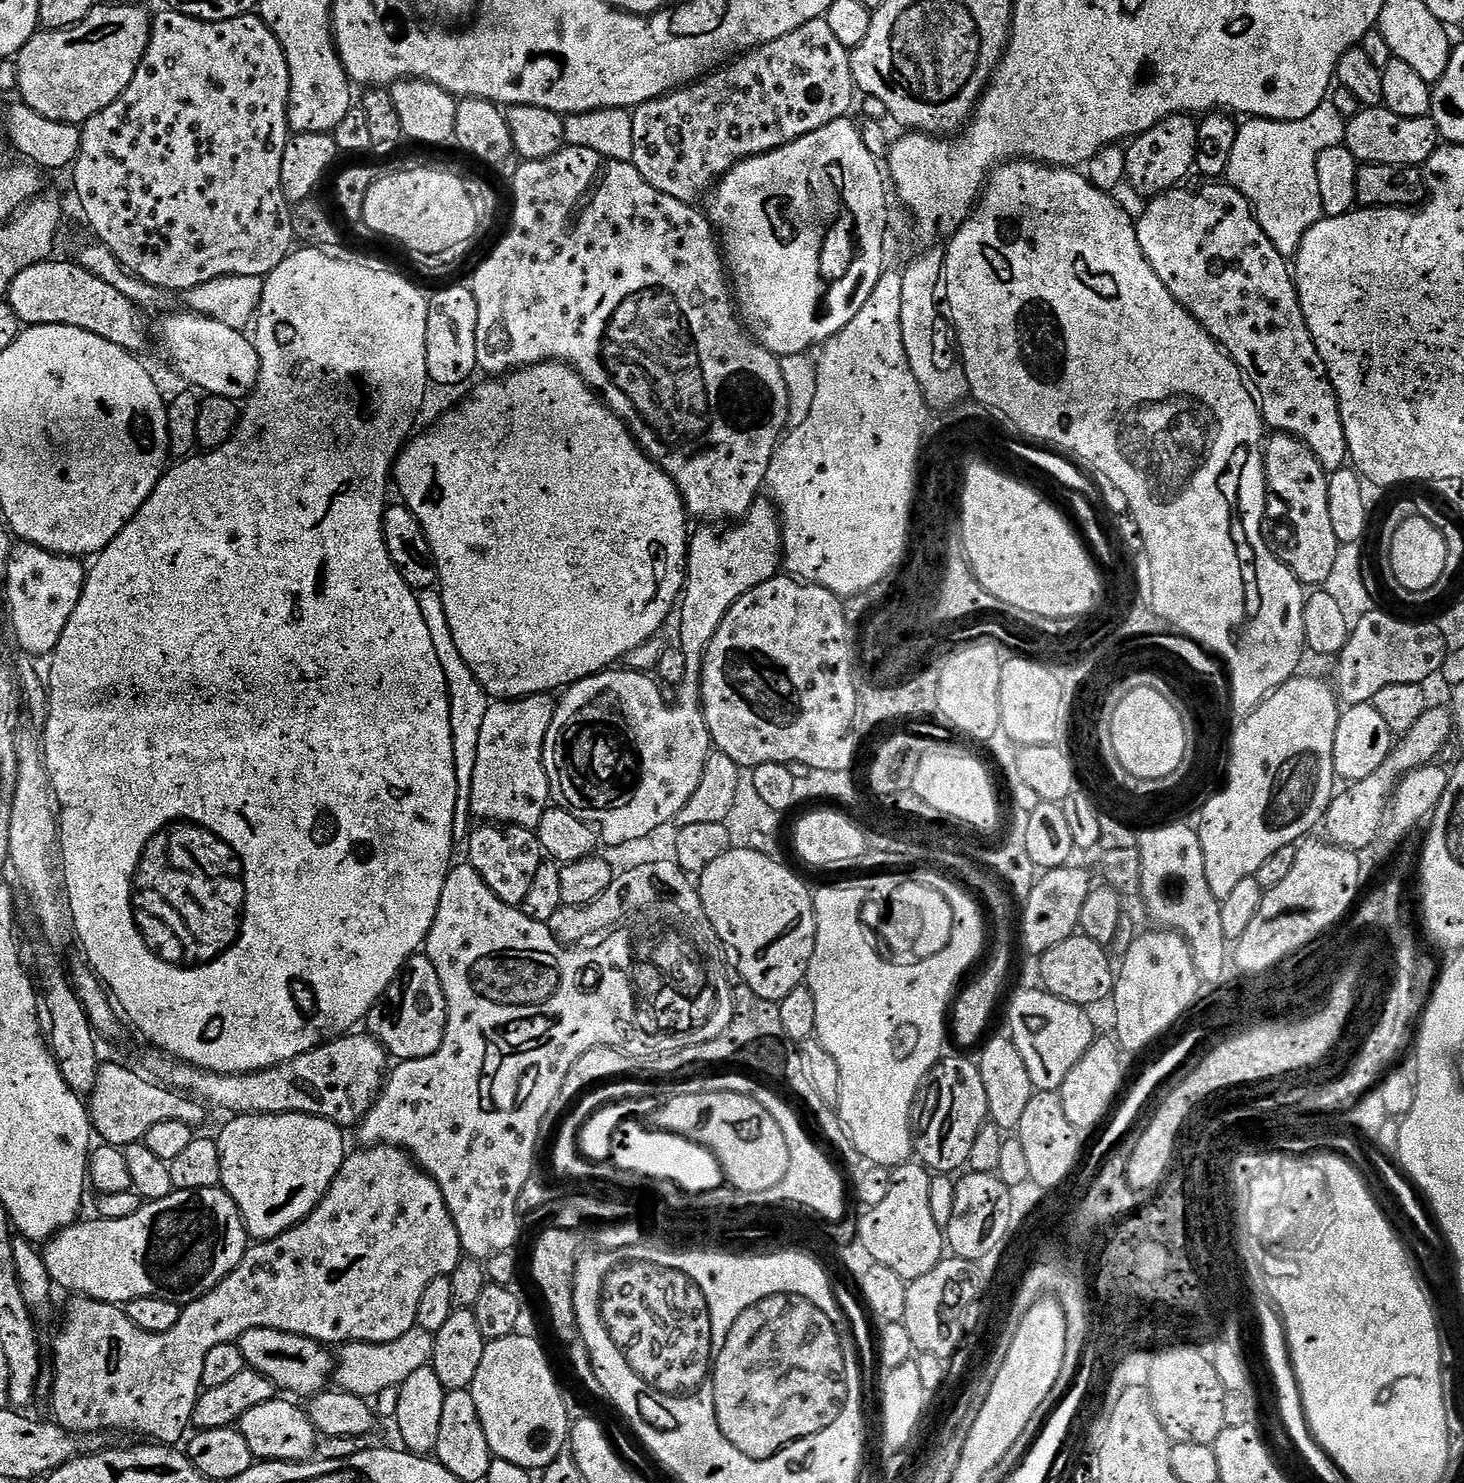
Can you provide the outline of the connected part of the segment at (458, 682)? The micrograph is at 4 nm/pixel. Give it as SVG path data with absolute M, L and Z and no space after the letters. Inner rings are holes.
M425 588L416 592L418 606L422 610L422 619L430 629L430 638L434 641L434 650L438 654L438 662L446 674L446 686L450 698L450 730L454 738L454 770L458 774L458 802L456 803L456 817L454 818L454 842L457 846L463 845L469 838L470 813L470 786L474 776L474 766L478 763L478 738L482 734L482 722L486 719L486 710L490 697L482 690L478 678L466 666L458 645L450 634L450 618L446 618L446 610L442 606L442 598L436 588Z

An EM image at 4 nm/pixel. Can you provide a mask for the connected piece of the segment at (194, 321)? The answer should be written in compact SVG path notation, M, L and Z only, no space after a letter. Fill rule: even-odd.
M179 311L157 326L156 336L165 354L176 363L177 374L188 383L185 385L210 396L225 396L237 402L251 396L260 373L255 343L249 337L247 340L241 329L226 326L209 316L199 316L197 312Z

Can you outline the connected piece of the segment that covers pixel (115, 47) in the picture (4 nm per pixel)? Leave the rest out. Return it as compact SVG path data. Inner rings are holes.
M108 2L97 3L96 7L92 9L92 13L80 24L74 24L70 28L61 28L59 30L37 31L36 35L30 38L30 42L26 42L26 46L22 46L19 56L15 57L16 69L18 70L19 99L23 103L29 104L38 114L42 114L54 122L66 122L67 124L83 126L90 118L94 118L94 114L106 110L106 106L113 104L124 93L126 86L130 86L130 82L134 78L134 74L138 70L138 66L148 49L148 39L151 33L152 16L146 9L139 8L135 3L130 6L114 6Z

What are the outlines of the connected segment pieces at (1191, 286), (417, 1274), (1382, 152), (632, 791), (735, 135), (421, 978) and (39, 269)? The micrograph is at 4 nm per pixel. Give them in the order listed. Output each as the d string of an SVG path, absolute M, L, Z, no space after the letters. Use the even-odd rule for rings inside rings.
M1208 182L1205 184L1205 188L1200 188L1197 192L1188 193L1187 187L1181 186L1172 189L1171 192L1164 192L1160 196L1151 197L1147 201L1148 209L1141 214L1140 220L1138 216L1135 221L1138 246L1142 246L1142 254L1146 254L1146 262L1150 262L1154 274L1158 274L1158 278L1162 278L1162 286L1166 286L1166 290L1170 290L1173 298L1206 329L1210 338L1216 341L1228 353L1229 358L1240 367L1240 372L1244 375L1245 381L1250 385L1251 391L1255 395L1260 416L1265 425L1272 432L1285 432L1298 438L1306 446L1310 446L1310 450L1318 458L1318 462L1324 467L1325 472L1329 474L1337 472L1340 468L1345 467L1350 460L1346 430L1342 426L1336 392L1332 388L1326 366L1314 346L1314 338L1310 338L1310 330L1306 326L1306 318L1302 314L1302 306L1296 293L1293 269L1290 267L1289 261L1282 254L1278 254L1278 250L1274 250L1274 242L1270 242L1270 238L1266 238L1262 226L1258 226L1256 217L1252 214L1252 204L1237 188L1233 188L1227 182Z
M378 1144L375 1146L365 1147L364 1152L356 1152L353 1154L345 1155L344 1164L338 1170L338 1174L334 1178L334 1182L330 1186L330 1190L322 1198L322 1202L318 1202L318 1206L305 1218L300 1224L295 1224L290 1230L286 1230L282 1234L278 1234L273 1240L262 1240L253 1243L249 1247L248 1251L244 1253L242 1262L238 1262L238 1266L234 1269L230 1275L223 1280L218 1286L214 1286L214 1290L210 1290L202 1298L198 1298L194 1302L183 1305L180 1309L180 1317L178 1323L173 1326L170 1330L166 1330L166 1334L150 1334L146 1330L142 1330L138 1326L134 1326L134 1322L130 1322L128 1315L124 1313L123 1307L119 1304L107 1304L101 1300L92 1300L89 1296L77 1295L68 1304L68 1313L64 1316L64 1325L60 1328L60 1337L56 1340L56 1366L54 1365L54 1371L52 1373L52 1390L50 1395L50 1402L52 1402L52 1412L54 1415L55 1423L59 1424L60 1427L71 1432L73 1434L108 1434L108 1431L113 1428L116 1432L137 1432L138 1435L144 1436L140 1438L147 1438L149 1441L155 1442L161 1446L176 1446L179 1445L179 1440L183 1441L185 1437L189 1435L188 1428L193 1427L192 1415L196 1409L196 1403L200 1400L200 1394L202 1391L202 1385L200 1379L202 1378L202 1366L206 1363L206 1354L210 1354L210 1350L214 1350L214 1346L219 1344L235 1344L239 1341L242 1334L246 1334L246 1330L254 1330L255 1328L269 1328L270 1330L282 1330L283 1332L289 1332L290 1334L298 1334L299 1336L305 1336L311 1340L319 1340L321 1344L325 1346L343 1345L345 1342L355 1342L358 1344L385 1344L386 1342L394 1342L394 1338L402 1338L402 1334L406 1334L411 1328L416 1327L416 1315L418 1314L418 1302L422 1302L422 1294L426 1294L426 1286L430 1286L430 1282L434 1282L434 1278L439 1276L451 1276L452 1271L458 1266L458 1262L462 1259L462 1249L460 1246L460 1239L458 1238L458 1230L454 1226L454 1218L450 1214L450 1210L446 1206L446 1202L442 1198L442 1190L438 1187L431 1176L424 1171L423 1168L419 1167L415 1160L412 1159L409 1153L405 1152L403 1148L394 1148L390 1144Z
M1385 106L1364 108L1347 121L1344 129L1344 144L1355 154L1357 161L1365 164L1422 166L1436 153L1440 143L1431 115L1400 117Z
M756 499L746 515L741 516L739 520L728 526L728 529L721 536L716 536L715 530L712 529L715 527L704 526L701 528L704 529L697 536L695 533L688 541L688 570L684 574L684 590L678 601L678 619L683 623L682 634L684 638L682 647L686 654L686 678L678 685L680 697L673 704L667 704L662 693L648 692L649 677L644 674L637 674L635 671L623 670L624 672L616 672L620 670L609 670L607 672L599 672L596 676L591 676L570 685L563 695L559 697L561 700L557 699L555 701L556 709L552 715L550 726L546 730L544 769L548 779L548 795L551 803L557 808L564 808L567 812L572 812L574 818L586 822L594 829L597 837L608 846L633 841L634 838L644 838L646 834L650 833L650 830L655 830L663 824L673 823L678 810L682 810L682 806L686 806L686 802L690 802L690 794L694 794L694 790L698 790L698 786L704 777L704 770L708 767L708 755L714 751L712 735L706 726L704 709L700 707L700 675L704 665L704 655L718 630L718 626L722 626L722 618L726 618L730 606L734 606L734 602L738 602L738 598L742 598L742 594L750 594L750 590L754 590L754 586L762 586L762 582L777 576L782 568L784 534L780 530L780 513L776 511L776 505L772 503L771 499Z
M811 20L806 26L743 53L715 72L667 96L639 104L632 112L634 154L630 163L654 190L662 190L662 194L670 194L670 198L696 202L740 161L773 152L814 130L822 130L822 126L830 122L845 119L852 108L852 92L849 49L834 38L825 20Z
M417 954L406 961L384 997L368 1011L366 1027L389 1057L403 1062L434 1055L442 1046L447 1021L448 1003L442 982L438 982L438 970L426 954Z
M49 258L41 264L30 266L14 278L6 297L6 303L18 314L21 325L31 326L74 326L90 330L98 338L114 342L133 354L143 353L145 313L126 294L114 290L114 286L94 278L90 270L68 260Z

